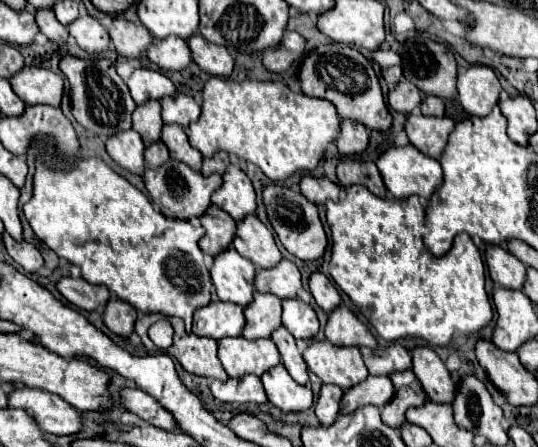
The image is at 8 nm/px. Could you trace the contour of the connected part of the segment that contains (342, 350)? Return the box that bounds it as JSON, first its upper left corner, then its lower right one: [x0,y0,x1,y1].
[303,341,369,391]

